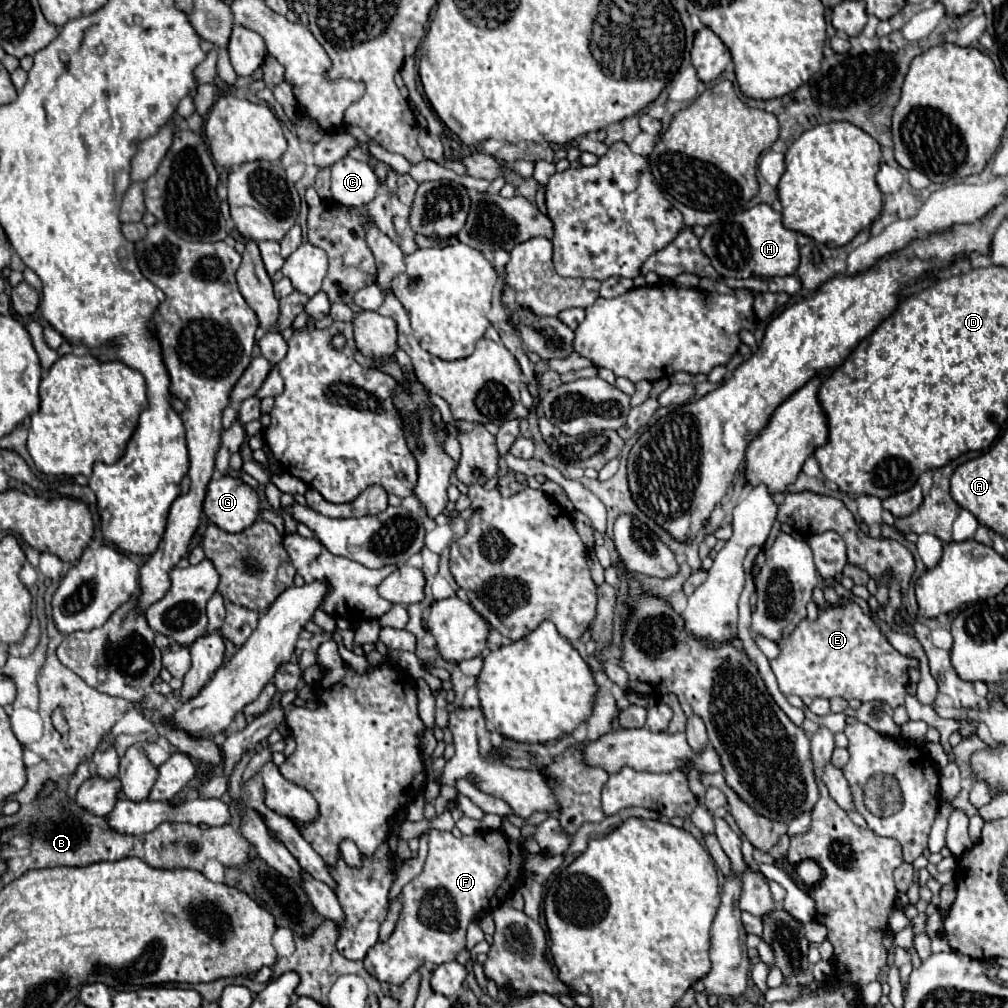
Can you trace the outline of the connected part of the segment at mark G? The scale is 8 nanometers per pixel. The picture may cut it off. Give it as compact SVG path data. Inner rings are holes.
M212 478L204 498L204 514L224 532L242 532L258 518L258 494L238 478Z

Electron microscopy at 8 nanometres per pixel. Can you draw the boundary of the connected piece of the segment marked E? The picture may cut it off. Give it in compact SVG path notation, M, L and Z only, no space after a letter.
M896 578L890 580L888 604L878 606L878 610L872 614L864 614L864 610L854 600L844 596L840 596L836 604L824 602L816 620L804 618L794 628L794 634L790 634L790 638L782 638L782 642L776 642L780 654L778 658L770 660L770 666L782 694L796 694L806 706L810 706L814 698L830 700L834 696L846 700L856 698L860 702L882 700L888 702L892 708L904 706L908 670L918 668L918 660L894 650L886 634L874 622L874 616L878 616L894 632L906 634L910 632L910 628L904 622L896 622L896 614L900 610L902 594Z

